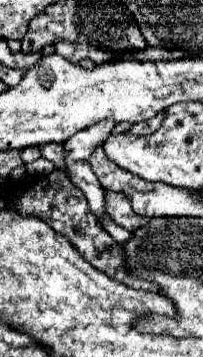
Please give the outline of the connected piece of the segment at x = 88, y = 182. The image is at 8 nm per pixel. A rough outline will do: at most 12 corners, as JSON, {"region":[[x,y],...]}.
{"region":[[101,121],[65,141],[69,177],[85,193],[97,217],[103,187],[89,167],[89,155],[115,127]]}

